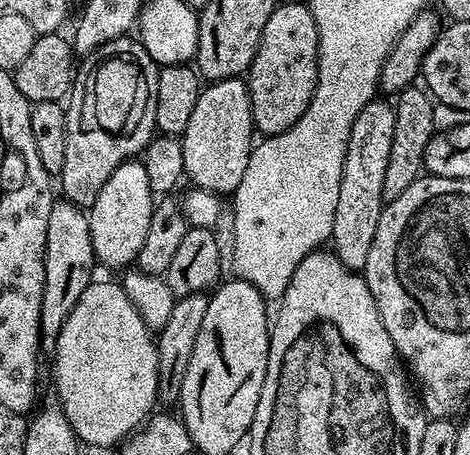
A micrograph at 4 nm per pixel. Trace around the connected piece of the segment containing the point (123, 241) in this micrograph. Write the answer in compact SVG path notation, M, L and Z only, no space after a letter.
M129 161L118 165L118 169L114 169L114 173L110 173L110 181L106 181L106 185L102 185L102 193L98 193L94 205L87 208L90 221L90 241L94 245L96 262L101 268L122 267L121 269L128 269L135 264L142 244L146 241L146 233L150 229L153 206L154 196L150 189L150 181L146 177L143 162Z

